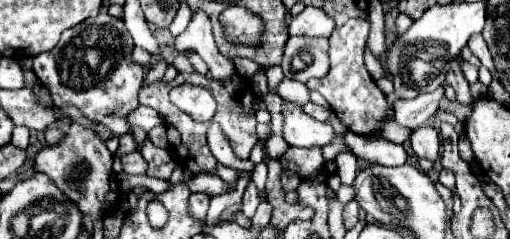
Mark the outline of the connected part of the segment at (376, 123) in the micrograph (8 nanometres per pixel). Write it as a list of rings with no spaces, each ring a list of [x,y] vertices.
[[[353,17],[341,29],[335,29],[333,35],[329,37],[329,43],[331,43],[329,73],[321,79],[313,79],[307,83],[309,89],[319,91],[327,99],[333,113],[349,131],[365,137],[379,133],[383,125],[389,121],[389,117],[393,117],[393,107],[387,103],[387,95],[375,85],[363,61],[367,35],[369,35],[369,19],[363,19],[363,17],[359,19]]]

